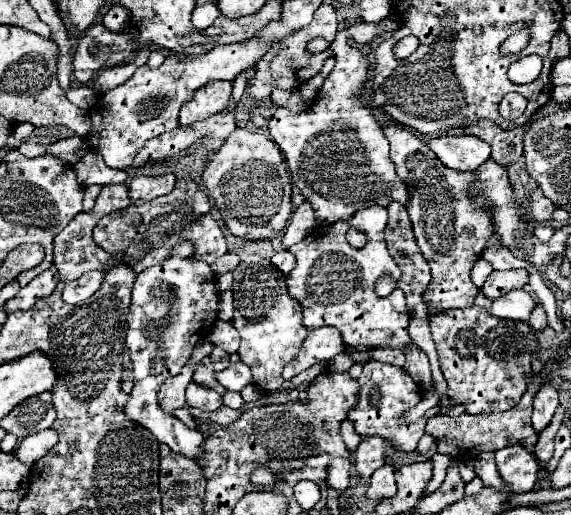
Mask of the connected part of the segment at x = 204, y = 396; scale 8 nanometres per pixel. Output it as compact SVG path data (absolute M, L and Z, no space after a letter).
M190 383L186 389L186 399L192 407L198 407L202 411L216 411L222 405L222 397L220 393L216 393L214 389L202 387L198 383Z

